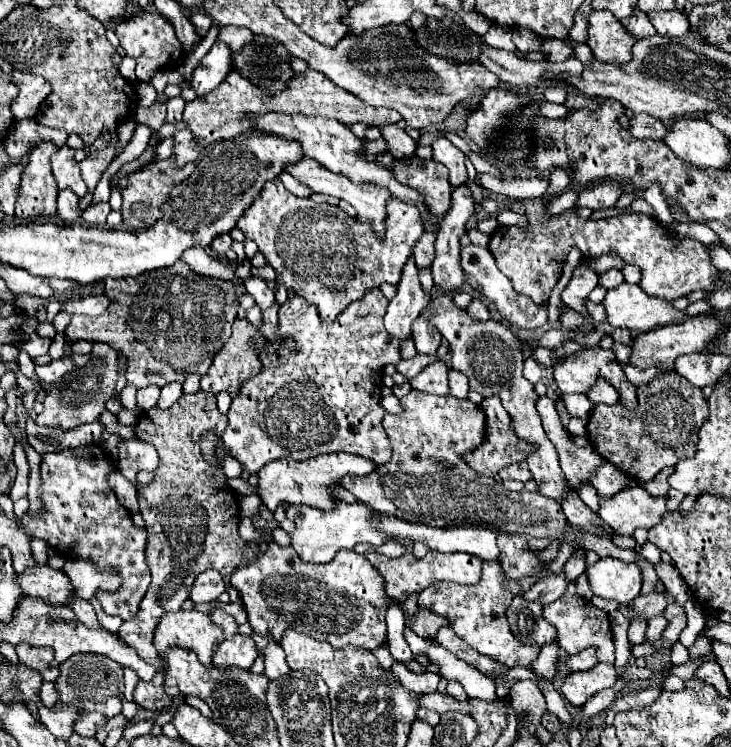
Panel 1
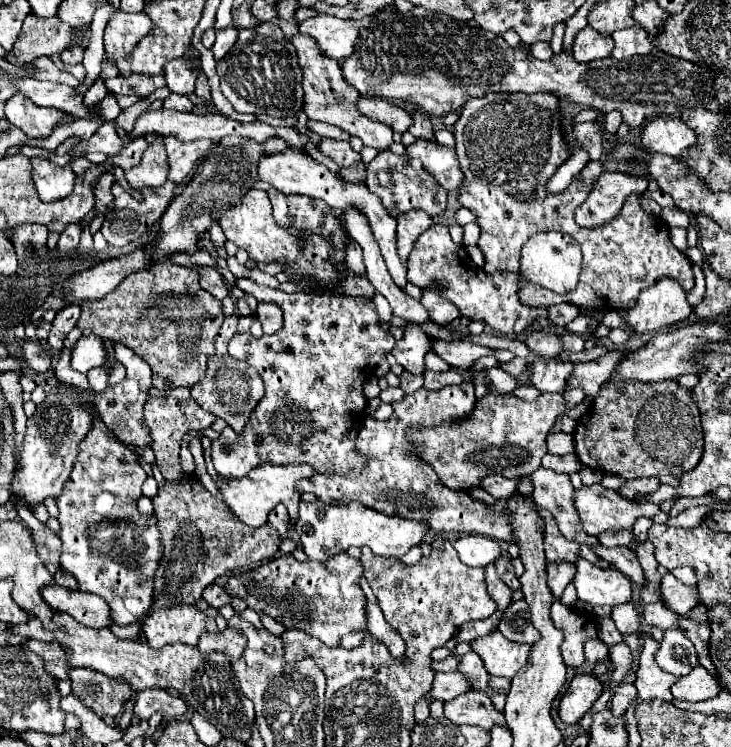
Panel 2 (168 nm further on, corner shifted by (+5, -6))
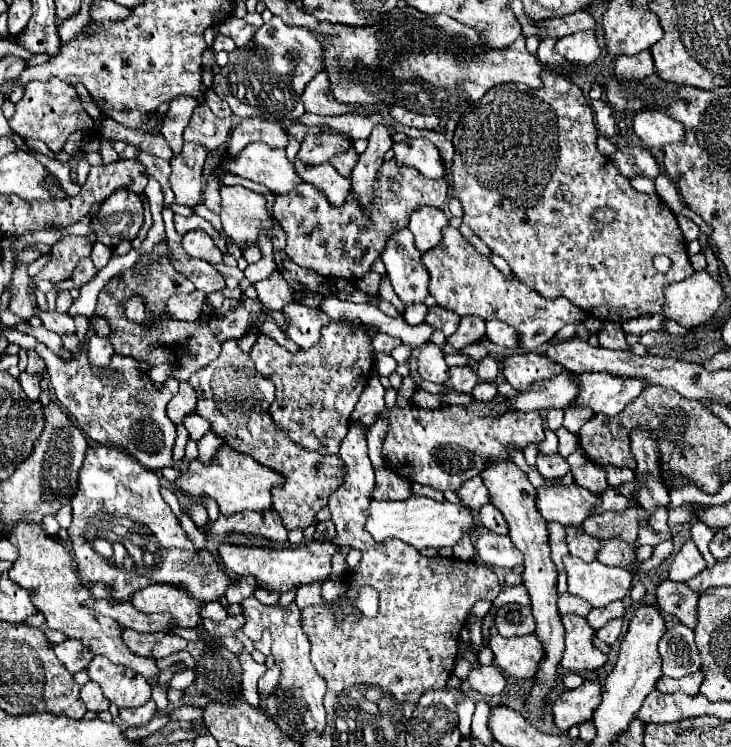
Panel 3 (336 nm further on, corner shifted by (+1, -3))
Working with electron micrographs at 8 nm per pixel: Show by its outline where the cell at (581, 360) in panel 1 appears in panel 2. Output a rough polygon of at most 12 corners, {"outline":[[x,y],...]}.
{"outline":[[536,359],[530,381],[538,391],[564,393],[574,363]]}

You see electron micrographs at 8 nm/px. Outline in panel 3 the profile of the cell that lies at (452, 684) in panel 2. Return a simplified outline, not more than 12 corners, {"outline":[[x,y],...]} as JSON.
{"outline":[[478,666],[466,678],[484,696],[500,696],[506,676],[498,666]]}

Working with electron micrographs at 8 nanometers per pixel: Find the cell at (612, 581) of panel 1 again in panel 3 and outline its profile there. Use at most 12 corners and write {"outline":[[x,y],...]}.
{"outline":[[564,560],[568,592],[604,608],[632,584],[624,568]]}

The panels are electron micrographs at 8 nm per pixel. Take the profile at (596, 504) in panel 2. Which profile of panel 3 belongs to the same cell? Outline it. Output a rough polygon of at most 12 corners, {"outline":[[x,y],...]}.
{"outline":[[568,486],[536,490],[544,520],[582,524],[600,496]]}

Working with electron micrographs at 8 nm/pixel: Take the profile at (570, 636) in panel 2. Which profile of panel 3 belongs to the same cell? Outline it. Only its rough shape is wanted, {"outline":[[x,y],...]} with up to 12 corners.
{"outline":[[566,614],[566,650],[560,666],[596,672],[608,656],[592,644],[586,618]]}

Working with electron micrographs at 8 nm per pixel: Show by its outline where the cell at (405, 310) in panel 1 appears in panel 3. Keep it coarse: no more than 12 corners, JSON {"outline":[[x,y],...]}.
{"outline":[[424,344],[418,372],[424,380],[444,384],[450,368],[436,344]]}

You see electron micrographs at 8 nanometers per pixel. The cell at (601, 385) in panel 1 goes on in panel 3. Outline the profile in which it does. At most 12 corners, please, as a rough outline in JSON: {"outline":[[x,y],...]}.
{"outline":[[390,408],[382,460],[456,492],[508,446],[544,440],[540,412]]}

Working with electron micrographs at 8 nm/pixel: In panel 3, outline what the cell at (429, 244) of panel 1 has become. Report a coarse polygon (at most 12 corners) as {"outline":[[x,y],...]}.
{"outline":[[446,226],[422,254],[430,294],[460,316],[496,318],[532,352],[584,320],[566,298],[508,282]]}

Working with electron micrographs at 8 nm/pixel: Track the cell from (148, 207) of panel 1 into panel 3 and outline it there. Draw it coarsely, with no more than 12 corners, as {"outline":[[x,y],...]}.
{"outline":[[112,192],[92,220],[96,240],[134,240],[144,218],[140,196]]}

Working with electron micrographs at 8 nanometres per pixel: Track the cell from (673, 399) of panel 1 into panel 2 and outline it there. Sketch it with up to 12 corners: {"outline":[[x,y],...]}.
{"outline":[[676,381],[602,385],[578,459],[674,485],[704,433]]}

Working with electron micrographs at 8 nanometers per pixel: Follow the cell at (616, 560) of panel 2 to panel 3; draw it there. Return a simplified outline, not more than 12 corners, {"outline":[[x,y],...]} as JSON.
{"outline":[[664,580],[656,590],[664,612],[696,626],[694,592],[684,582]]}

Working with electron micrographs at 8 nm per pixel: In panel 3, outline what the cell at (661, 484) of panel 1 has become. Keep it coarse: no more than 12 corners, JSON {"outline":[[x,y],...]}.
{"outline":[[604,466],[610,486],[630,482],[634,470]]}

